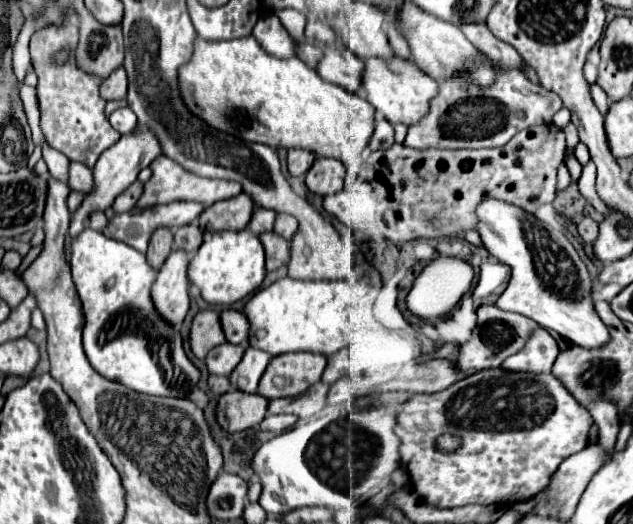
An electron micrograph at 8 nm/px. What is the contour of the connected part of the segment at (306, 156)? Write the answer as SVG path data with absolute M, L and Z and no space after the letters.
M290 149L290 153L288 153L288 171L294 177L298 177L298 175L306 173L312 167L314 159L316 159L316 155L312 155L312 151L308 151L308 149Z

